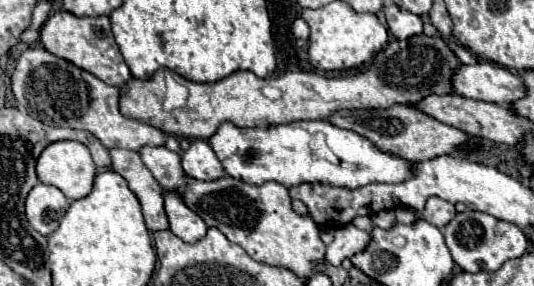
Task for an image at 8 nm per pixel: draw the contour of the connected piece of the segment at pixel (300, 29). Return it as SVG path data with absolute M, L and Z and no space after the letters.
M298 17L294 21L294 25L292 25L292 33L294 33L296 39L308 39L310 37L310 27L308 27L308 23L302 17Z

